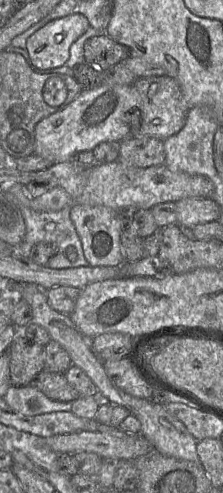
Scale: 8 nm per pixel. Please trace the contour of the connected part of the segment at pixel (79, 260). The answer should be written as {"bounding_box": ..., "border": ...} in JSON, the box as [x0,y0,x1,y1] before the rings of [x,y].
{"bounding_box":[18,205,89,269],"border":[[[25,205],[18,206],[24,217],[26,231],[23,243],[19,246],[20,255],[29,258],[30,247],[39,242],[45,242],[52,246],[53,256],[46,264],[49,268],[64,269],[80,266],[89,266],[83,254],[82,244],[70,218],[70,205],[58,211],[40,212]]]}

